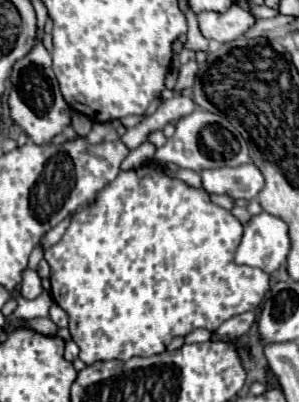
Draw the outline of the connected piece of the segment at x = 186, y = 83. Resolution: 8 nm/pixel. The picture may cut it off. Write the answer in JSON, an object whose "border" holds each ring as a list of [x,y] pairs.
{"border":[[[195,60],[183,64],[183,66],[179,68],[179,78],[177,78],[177,84],[175,84],[173,92],[175,92],[175,94],[181,94],[181,90],[191,88],[191,86],[193,86],[193,80],[195,80],[195,74],[197,74],[197,64],[195,64]]]}

